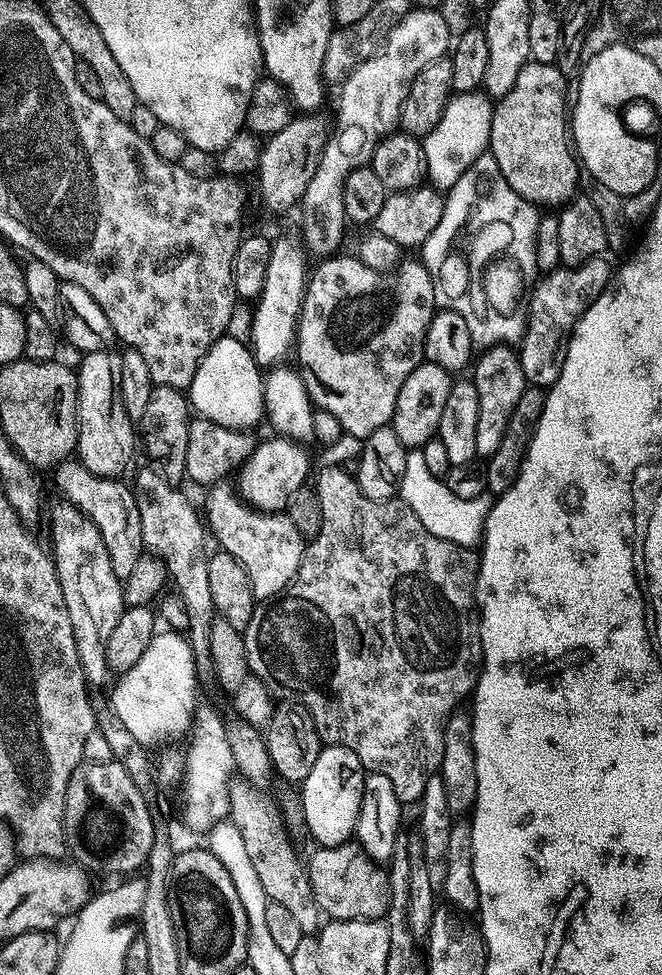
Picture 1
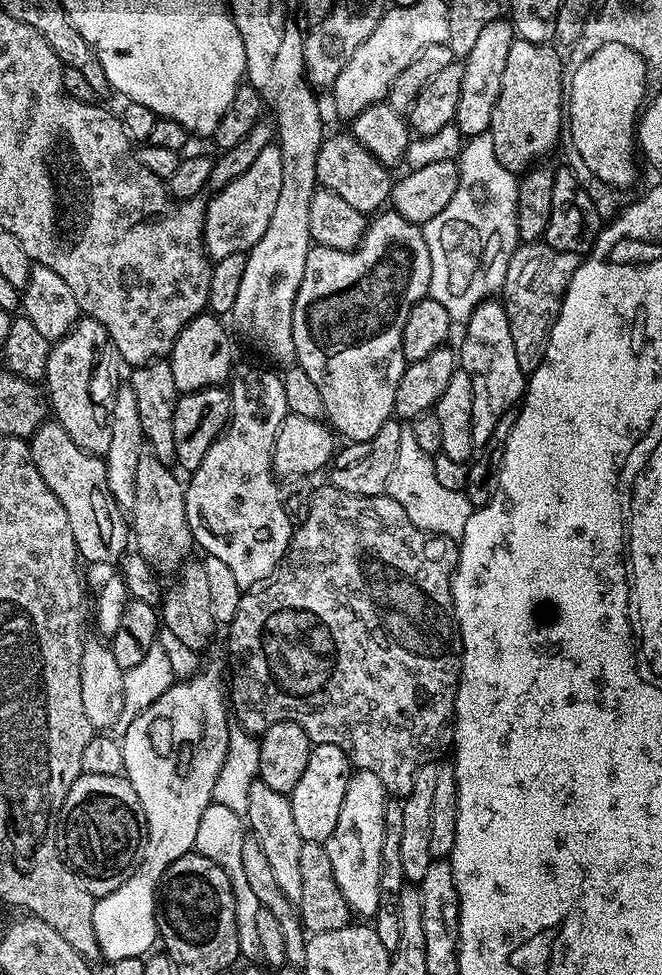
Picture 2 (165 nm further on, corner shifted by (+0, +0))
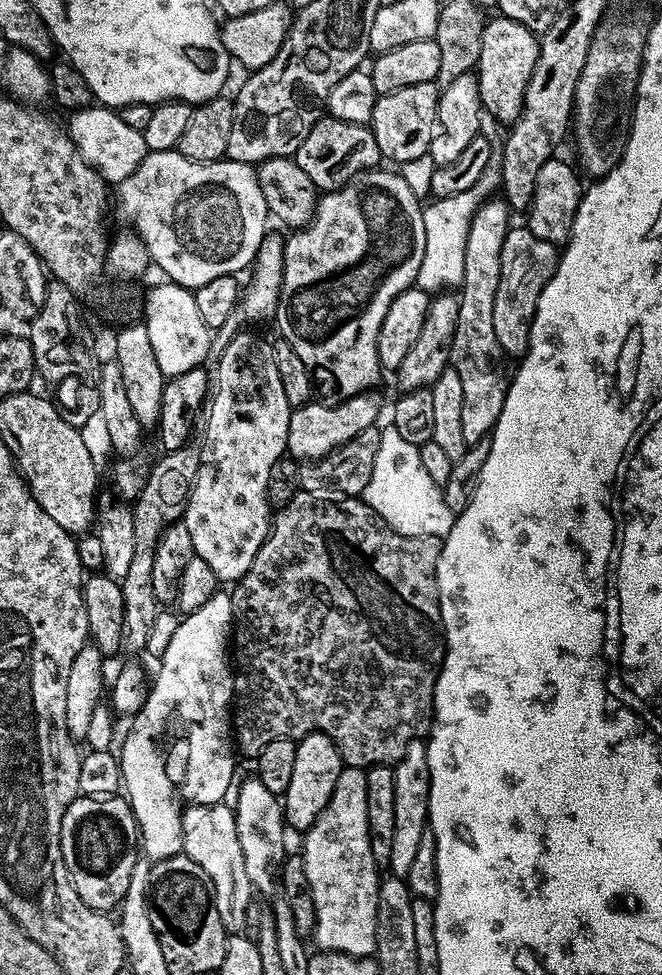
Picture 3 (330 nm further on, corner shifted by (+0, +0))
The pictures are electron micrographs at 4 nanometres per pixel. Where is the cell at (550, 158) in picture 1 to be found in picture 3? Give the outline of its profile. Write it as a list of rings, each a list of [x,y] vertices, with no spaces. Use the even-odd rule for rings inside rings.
[[[496,14],[484,25],[484,37],[482,38],[482,50],[478,65],[478,79],[480,82],[480,100],[484,104],[484,110],[505,126],[515,124],[522,114],[524,106],[524,91],[530,82],[530,76],[534,74],[534,68],[540,54],[540,42],[537,33],[531,32],[522,22],[514,22],[510,18]]]

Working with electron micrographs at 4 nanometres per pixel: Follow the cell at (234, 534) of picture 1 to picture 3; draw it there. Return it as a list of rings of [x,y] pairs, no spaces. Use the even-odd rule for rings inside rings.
[[[244,330],[237,331],[217,360],[220,361],[216,364],[216,372],[214,368],[214,391],[210,396],[212,413],[204,428],[204,444],[199,445],[200,465],[182,522],[186,530],[190,530],[194,555],[214,570],[217,581],[235,582],[250,570],[272,527],[274,509],[268,503],[270,470],[274,470],[279,460],[285,459],[293,407],[286,402],[286,390],[282,390],[275,347],[262,337]]]

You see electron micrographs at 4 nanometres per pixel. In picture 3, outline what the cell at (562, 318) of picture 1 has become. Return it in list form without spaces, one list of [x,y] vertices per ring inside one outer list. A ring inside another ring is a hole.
[[[527,226],[509,227],[502,242],[502,278],[494,298],[494,338],[498,338],[502,350],[509,358],[523,358],[526,354],[538,298],[554,274],[557,259],[557,245],[542,242],[542,238],[534,238]]]

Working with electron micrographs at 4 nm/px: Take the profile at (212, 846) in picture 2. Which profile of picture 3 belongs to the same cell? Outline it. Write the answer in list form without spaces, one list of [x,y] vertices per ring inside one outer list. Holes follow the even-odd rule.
[[[227,803],[193,804],[183,809],[184,831],[183,855],[188,856],[208,876],[218,906],[218,918],[222,918],[224,931],[240,934],[248,924],[248,907],[252,904],[254,889],[250,878],[246,878],[246,862],[242,862],[242,846],[238,846],[236,813]]]

